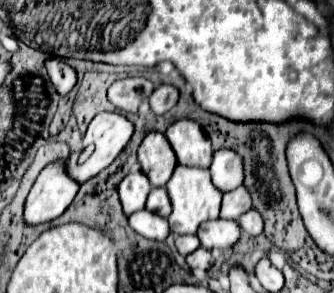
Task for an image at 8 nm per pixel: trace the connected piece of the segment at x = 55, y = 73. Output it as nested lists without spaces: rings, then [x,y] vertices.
[[[48,57],[46,59],[46,69],[50,75],[52,85],[60,95],[70,93],[70,89],[76,85],[76,71],[60,57]]]

